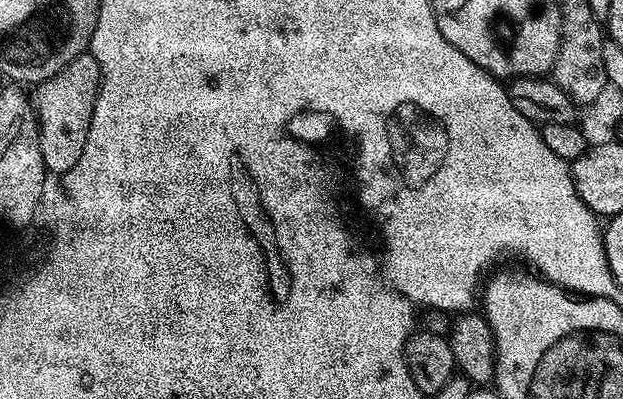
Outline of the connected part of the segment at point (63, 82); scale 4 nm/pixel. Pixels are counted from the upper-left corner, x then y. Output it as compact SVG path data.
M84 53L69 61L53 77L34 88L33 106L39 121L39 144L43 164L52 176L61 177L81 157L85 150L85 137L89 137L89 125L93 121L93 109L99 92L99 66L97 61Z

